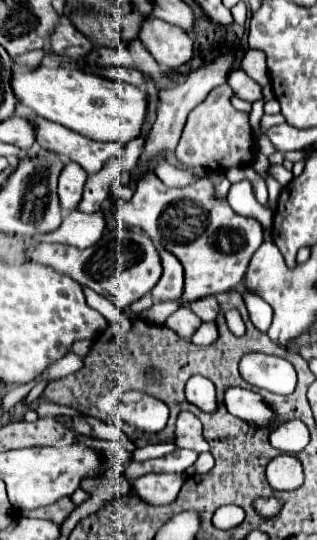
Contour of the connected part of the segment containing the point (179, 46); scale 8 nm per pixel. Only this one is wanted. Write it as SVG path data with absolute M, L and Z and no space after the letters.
M147 16L139 26L139 40L159 66L179 68L193 56L193 40L189 34L155 16Z

